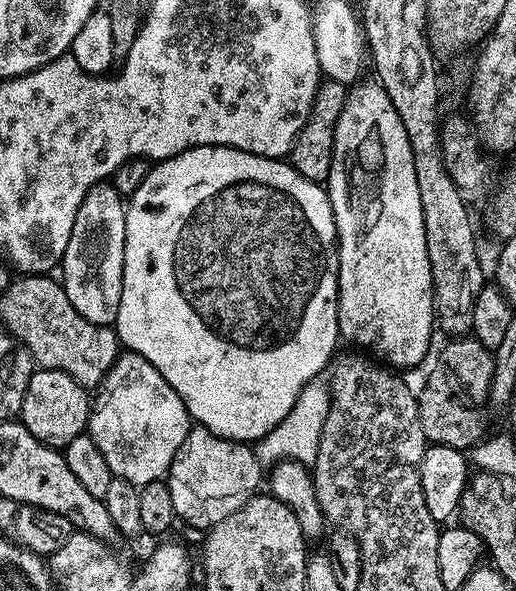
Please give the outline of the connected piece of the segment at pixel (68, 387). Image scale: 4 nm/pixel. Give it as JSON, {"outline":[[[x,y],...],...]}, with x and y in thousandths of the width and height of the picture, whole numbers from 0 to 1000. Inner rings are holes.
{"outline":[[[70,624],[62,631],[52,651],[52,662],[45,672],[43,717],[56,733],[72,738],[72,745],[79,745],[87,753],[128,758],[149,736],[163,733],[171,726],[171,707],[178,701],[178,675],[172,672],[172,667],[169,673],[169,667],[171,662],[136,633],[116,626]]]}

